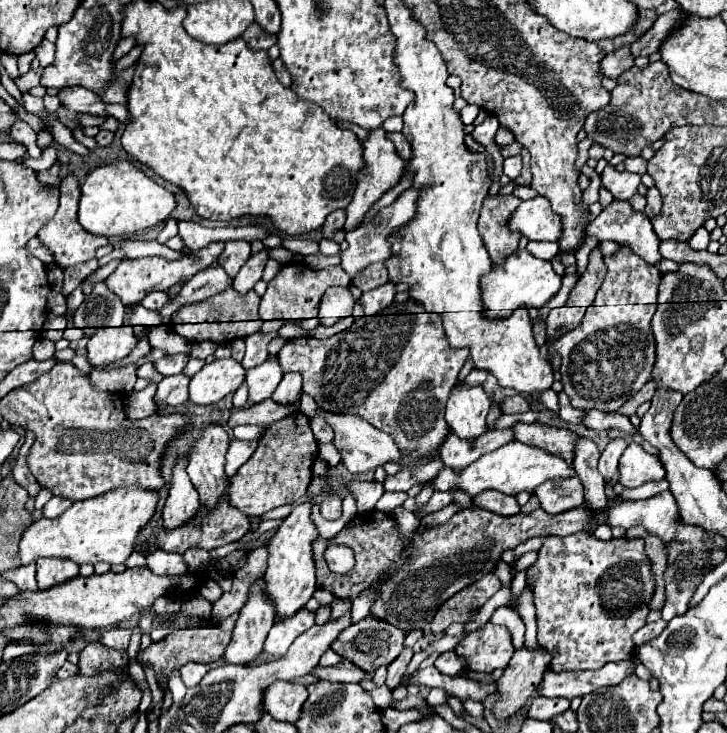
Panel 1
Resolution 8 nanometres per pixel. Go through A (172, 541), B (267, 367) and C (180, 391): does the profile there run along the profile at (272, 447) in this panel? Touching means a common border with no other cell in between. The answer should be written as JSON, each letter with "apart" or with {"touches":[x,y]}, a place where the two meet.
{"A":{"touches":[235,508]},"B":"apart","C":"apart"}

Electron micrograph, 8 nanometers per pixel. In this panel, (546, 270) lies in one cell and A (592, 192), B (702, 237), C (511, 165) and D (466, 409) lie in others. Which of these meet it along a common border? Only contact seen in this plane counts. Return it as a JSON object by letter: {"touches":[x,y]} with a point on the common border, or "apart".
{"A":"apart","B":"apart","C":"apart","D":"apart"}

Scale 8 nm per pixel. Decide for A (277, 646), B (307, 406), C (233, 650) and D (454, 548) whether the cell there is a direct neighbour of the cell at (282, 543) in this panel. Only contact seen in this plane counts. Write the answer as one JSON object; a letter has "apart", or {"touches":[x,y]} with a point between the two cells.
{"A":{"touches":[291,616]},"B":"apart","C":{"touches":[268,598]},"D":{"touches":[314,561]}}

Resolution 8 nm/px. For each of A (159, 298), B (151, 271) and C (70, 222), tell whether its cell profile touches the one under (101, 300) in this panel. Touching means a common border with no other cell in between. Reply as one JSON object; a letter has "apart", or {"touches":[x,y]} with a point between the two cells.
{"A":"apart","B":{"touches":[114,294]},"C":"apart"}

